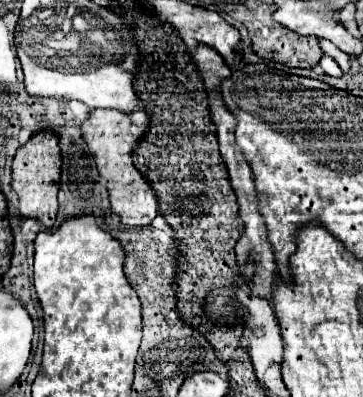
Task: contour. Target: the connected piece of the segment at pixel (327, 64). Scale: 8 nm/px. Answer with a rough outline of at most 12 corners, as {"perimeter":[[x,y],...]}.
{"perimeter":[[324,55],[320,67],[330,77],[342,77],[334,59]]}

